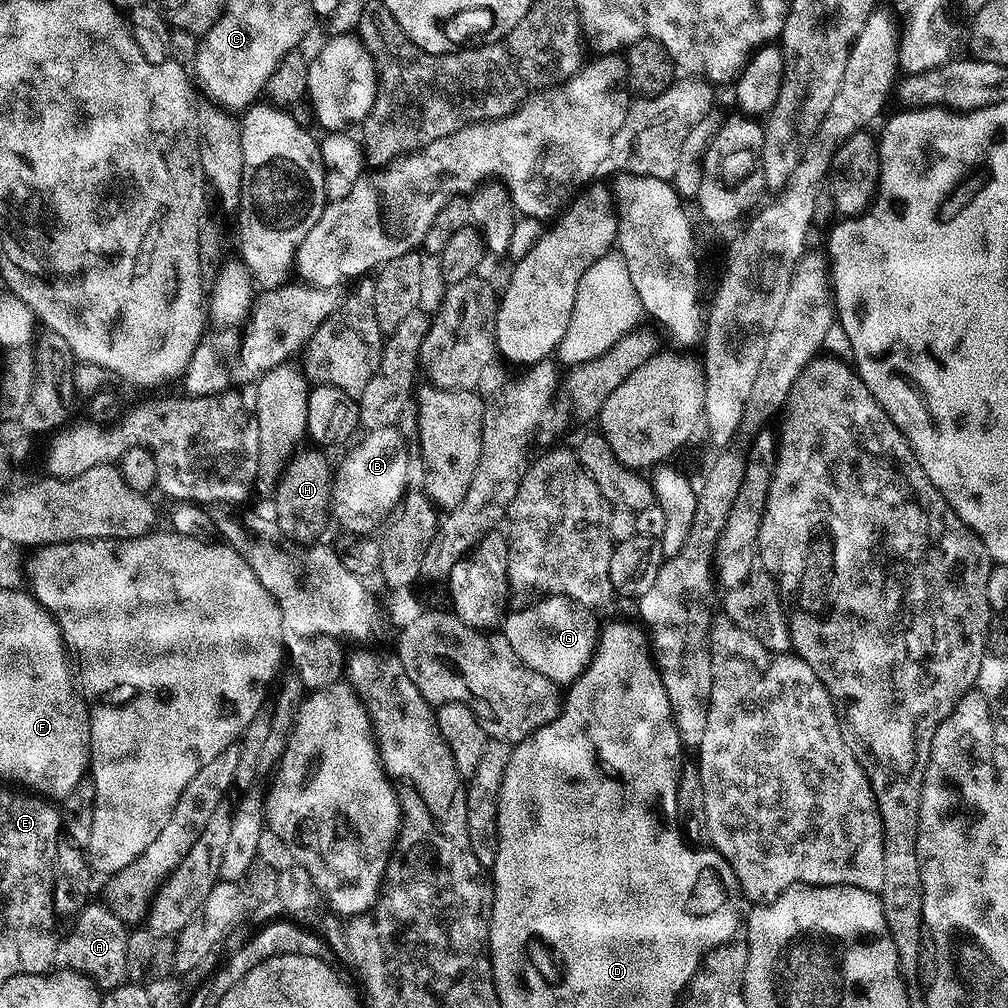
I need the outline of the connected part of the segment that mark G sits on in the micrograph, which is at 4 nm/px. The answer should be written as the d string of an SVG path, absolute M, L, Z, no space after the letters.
M565 596L543 597L540 601L528 608L518 612L511 611L503 621L502 634L510 643L521 662L530 667L543 677L550 678L558 686L568 686L578 679L583 672L588 669L595 657L599 645L600 622L597 622L597 616L591 609L572 599L566 599Z

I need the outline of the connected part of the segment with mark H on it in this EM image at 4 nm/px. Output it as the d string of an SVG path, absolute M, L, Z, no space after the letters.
M312 450L316 452L301 451L289 463L287 470L281 476L281 480L277 482L274 502L276 502L276 524L280 527L279 535L293 536L296 540L310 540L306 542L316 542L321 539L320 536L324 532L324 527L327 526L328 520L330 524L330 509L332 502L332 478L334 475L333 469L328 468L328 460L323 451Z

